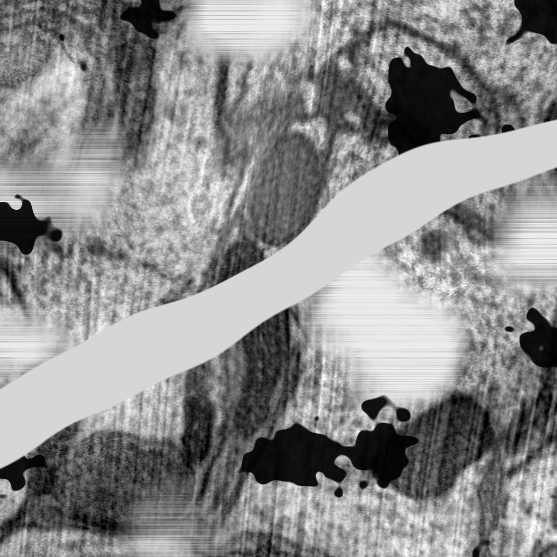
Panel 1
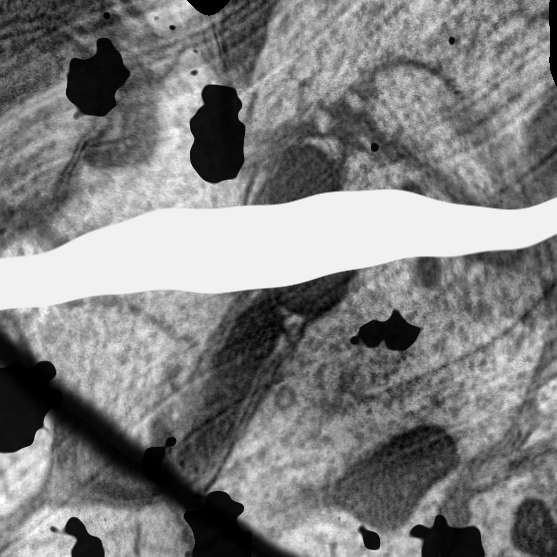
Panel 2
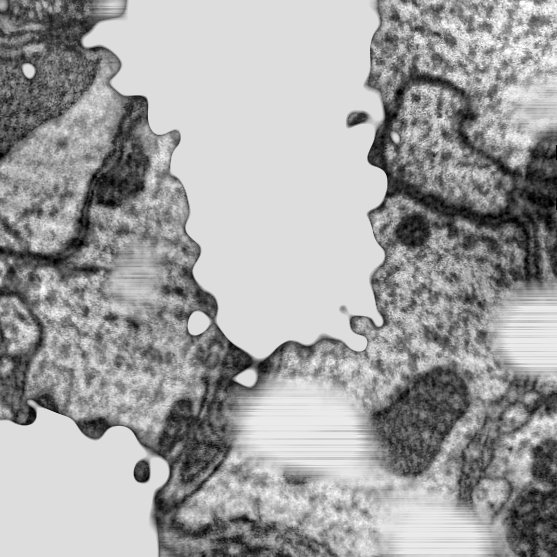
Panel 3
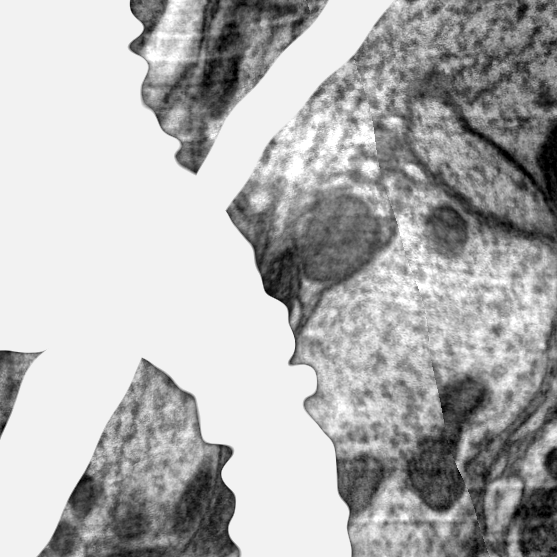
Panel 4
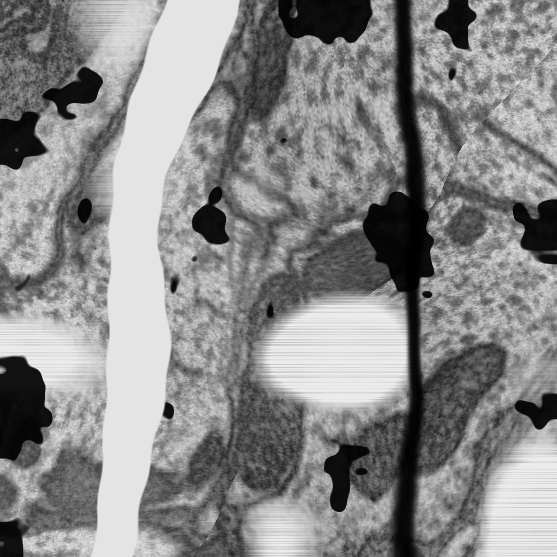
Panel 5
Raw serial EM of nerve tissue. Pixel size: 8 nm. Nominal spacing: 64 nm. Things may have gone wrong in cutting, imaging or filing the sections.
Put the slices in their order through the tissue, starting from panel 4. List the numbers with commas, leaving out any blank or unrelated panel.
4, 5, 3, 2, 1

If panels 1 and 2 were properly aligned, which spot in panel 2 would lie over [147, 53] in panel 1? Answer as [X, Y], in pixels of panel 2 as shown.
[146, 75]

